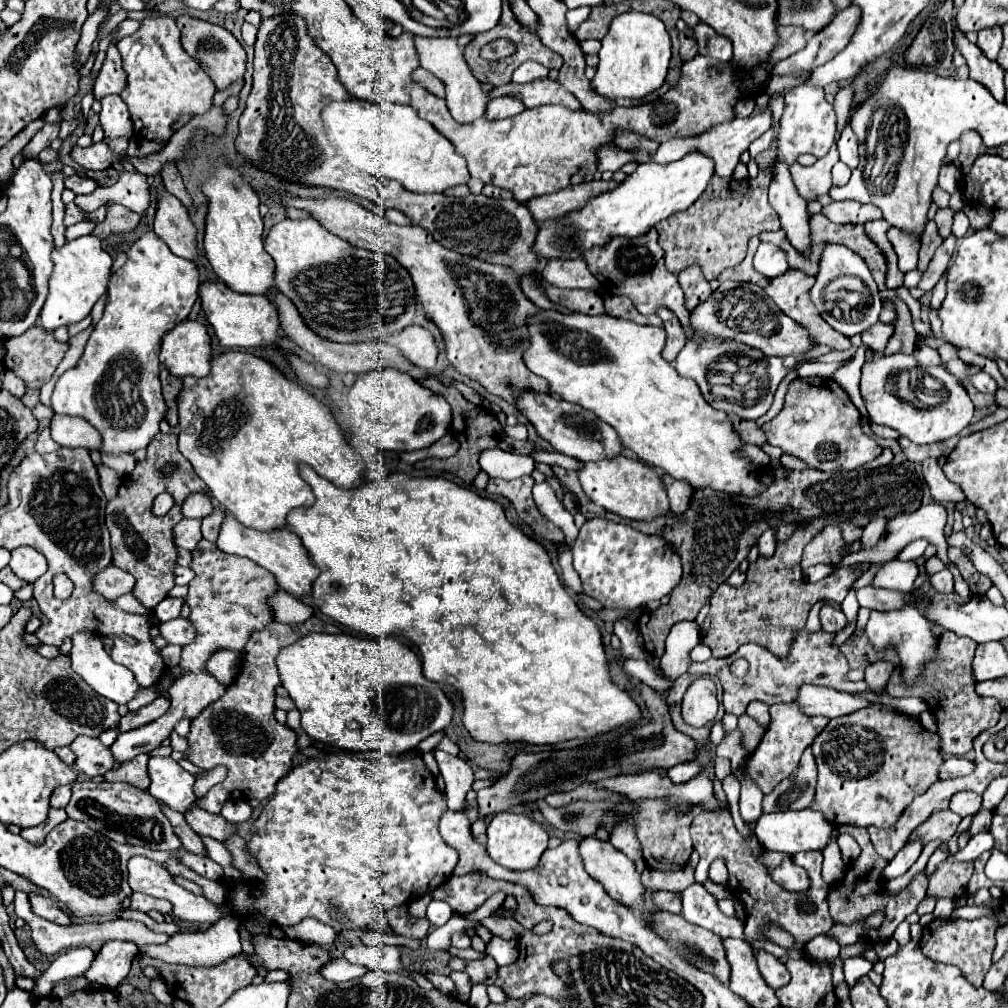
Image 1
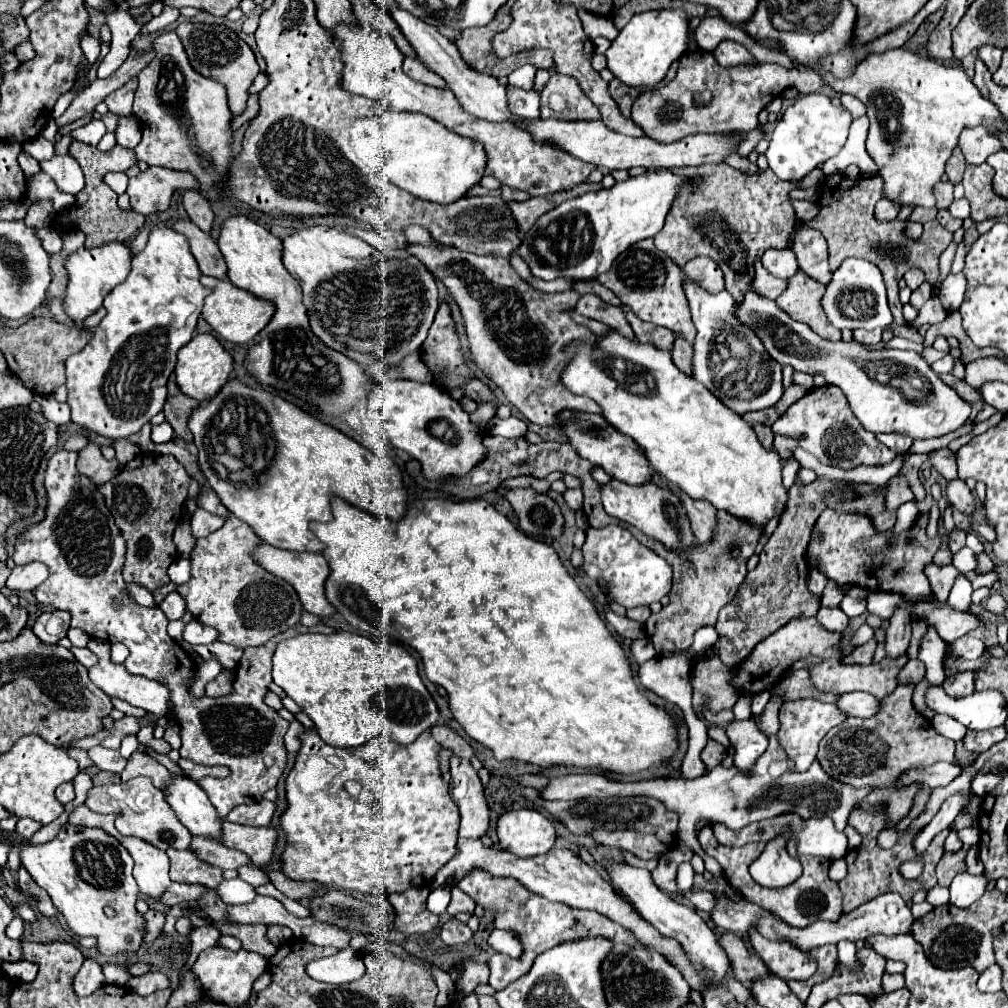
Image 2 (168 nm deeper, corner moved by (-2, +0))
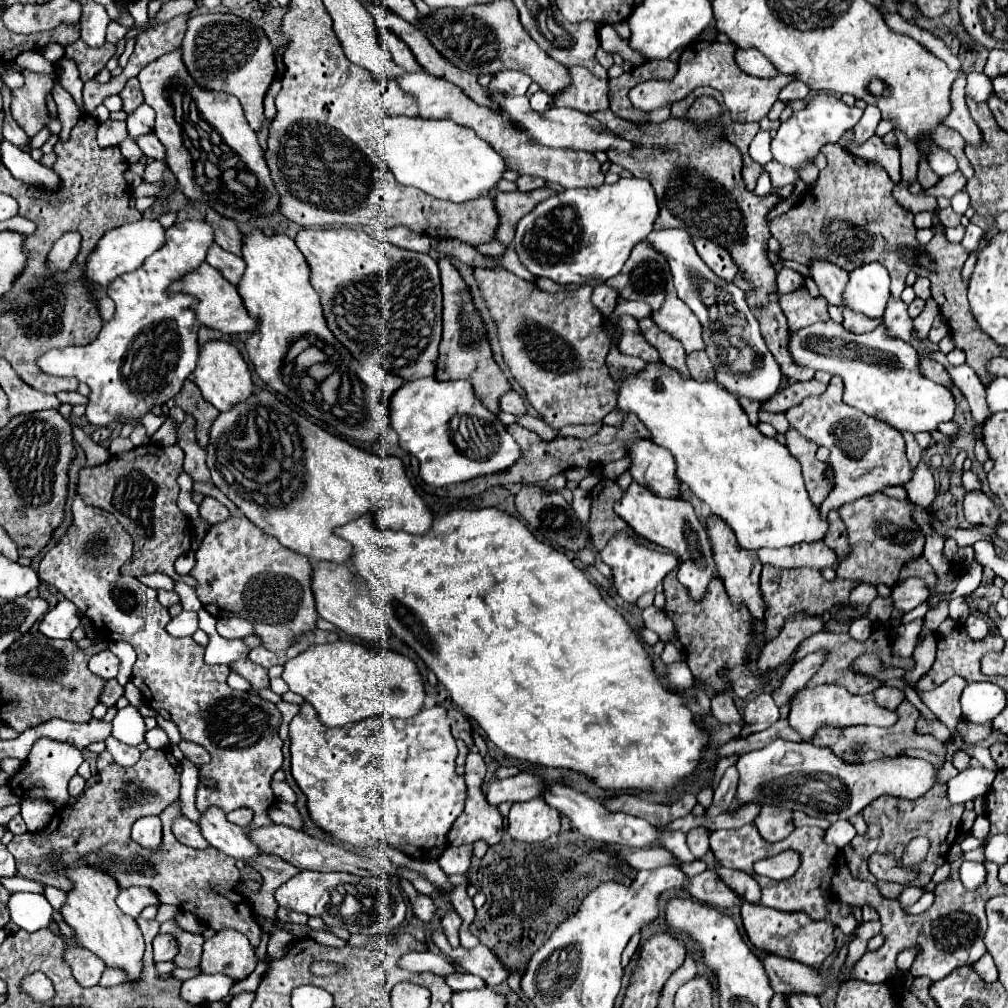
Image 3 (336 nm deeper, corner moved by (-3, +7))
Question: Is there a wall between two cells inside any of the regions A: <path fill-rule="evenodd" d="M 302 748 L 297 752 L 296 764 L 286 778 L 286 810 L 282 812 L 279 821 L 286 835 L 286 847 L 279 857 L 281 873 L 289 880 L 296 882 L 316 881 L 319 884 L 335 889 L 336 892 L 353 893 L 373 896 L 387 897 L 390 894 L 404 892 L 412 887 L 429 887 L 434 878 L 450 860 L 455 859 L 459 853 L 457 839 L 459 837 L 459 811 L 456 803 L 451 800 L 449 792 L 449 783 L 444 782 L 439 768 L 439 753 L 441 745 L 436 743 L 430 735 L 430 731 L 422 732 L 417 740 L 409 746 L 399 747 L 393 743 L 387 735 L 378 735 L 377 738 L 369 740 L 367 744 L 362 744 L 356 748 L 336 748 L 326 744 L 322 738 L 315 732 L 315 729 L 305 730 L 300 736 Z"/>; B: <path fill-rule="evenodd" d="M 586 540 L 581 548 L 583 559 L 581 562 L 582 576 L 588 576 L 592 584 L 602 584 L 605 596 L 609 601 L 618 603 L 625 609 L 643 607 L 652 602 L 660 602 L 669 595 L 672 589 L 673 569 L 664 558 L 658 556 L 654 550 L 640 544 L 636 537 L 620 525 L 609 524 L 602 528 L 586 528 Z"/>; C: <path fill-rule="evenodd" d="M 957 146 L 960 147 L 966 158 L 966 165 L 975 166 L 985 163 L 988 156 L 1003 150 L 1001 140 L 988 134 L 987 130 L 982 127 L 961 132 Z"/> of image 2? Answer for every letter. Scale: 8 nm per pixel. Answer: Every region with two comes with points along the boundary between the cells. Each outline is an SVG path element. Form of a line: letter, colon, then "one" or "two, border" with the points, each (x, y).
A: one
B: one
C: one

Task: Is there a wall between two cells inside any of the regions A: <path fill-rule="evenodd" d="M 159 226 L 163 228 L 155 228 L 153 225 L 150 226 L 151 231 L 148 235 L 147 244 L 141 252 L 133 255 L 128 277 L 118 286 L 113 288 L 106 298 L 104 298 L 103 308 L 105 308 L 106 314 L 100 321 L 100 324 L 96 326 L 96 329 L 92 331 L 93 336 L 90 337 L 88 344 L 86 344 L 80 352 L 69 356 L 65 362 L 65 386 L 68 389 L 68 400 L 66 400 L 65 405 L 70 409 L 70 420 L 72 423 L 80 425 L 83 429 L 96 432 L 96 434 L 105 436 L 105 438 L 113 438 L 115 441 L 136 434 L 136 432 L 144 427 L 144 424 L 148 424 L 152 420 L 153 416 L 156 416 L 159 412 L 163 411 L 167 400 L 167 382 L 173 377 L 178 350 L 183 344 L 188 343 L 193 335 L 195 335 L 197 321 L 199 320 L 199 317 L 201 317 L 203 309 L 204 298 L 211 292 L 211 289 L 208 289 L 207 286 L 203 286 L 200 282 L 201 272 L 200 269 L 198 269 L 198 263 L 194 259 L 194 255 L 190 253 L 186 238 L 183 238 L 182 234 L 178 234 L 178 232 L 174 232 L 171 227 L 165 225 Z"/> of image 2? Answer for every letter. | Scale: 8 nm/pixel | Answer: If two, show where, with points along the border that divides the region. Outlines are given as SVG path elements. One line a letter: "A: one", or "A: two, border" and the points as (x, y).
A: one

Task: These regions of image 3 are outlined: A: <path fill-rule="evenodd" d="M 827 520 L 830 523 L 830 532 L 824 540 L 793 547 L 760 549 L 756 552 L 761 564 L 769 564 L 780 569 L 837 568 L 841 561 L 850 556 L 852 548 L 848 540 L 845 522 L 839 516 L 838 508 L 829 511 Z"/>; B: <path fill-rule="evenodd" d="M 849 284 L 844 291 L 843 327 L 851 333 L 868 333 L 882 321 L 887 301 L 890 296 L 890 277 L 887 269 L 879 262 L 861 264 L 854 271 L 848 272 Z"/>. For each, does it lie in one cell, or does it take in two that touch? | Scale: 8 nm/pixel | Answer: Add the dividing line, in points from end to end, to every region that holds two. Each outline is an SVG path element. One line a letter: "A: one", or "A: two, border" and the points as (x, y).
A: two, border (824, 540), (824, 543), (835, 556), (834, 566)
B: two, border (844, 308), (848, 307), (869, 317), (877, 318), (880, 321)

